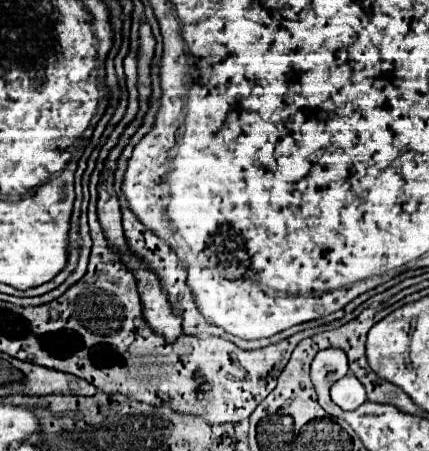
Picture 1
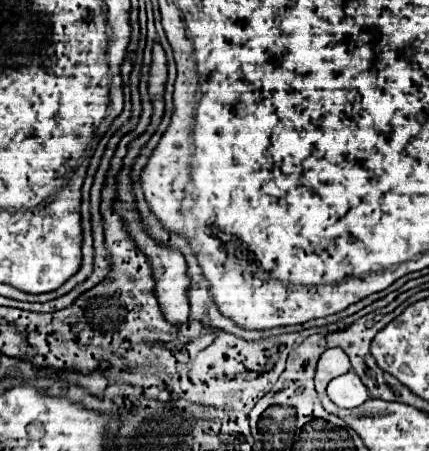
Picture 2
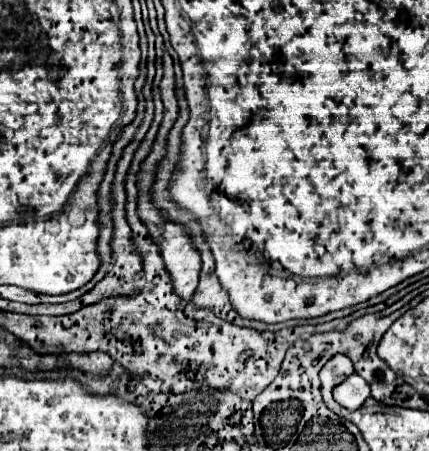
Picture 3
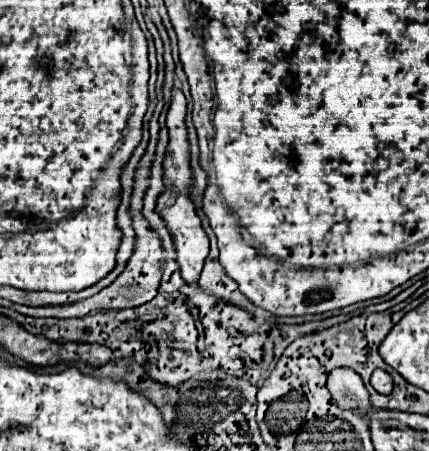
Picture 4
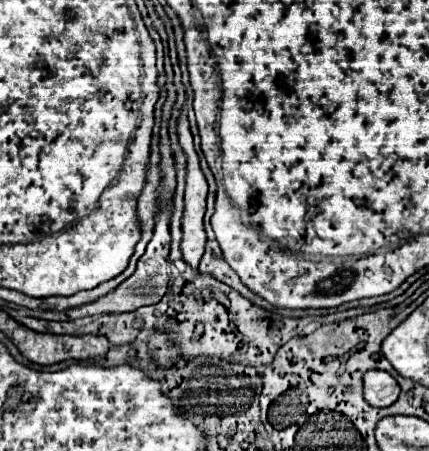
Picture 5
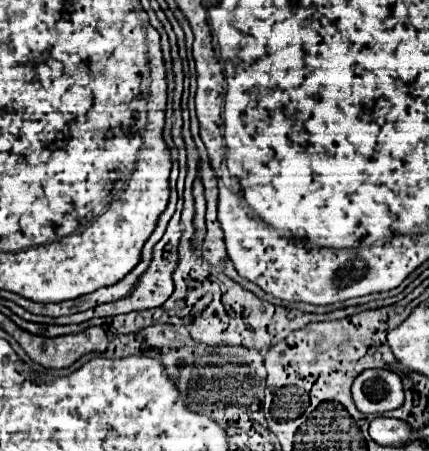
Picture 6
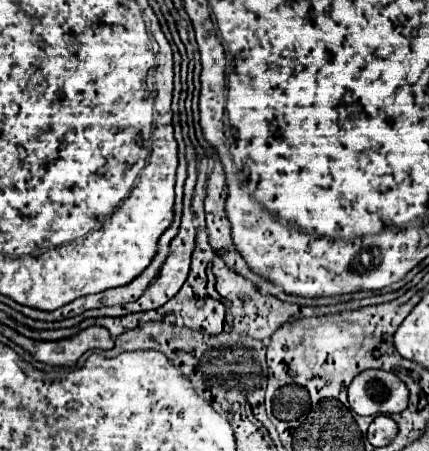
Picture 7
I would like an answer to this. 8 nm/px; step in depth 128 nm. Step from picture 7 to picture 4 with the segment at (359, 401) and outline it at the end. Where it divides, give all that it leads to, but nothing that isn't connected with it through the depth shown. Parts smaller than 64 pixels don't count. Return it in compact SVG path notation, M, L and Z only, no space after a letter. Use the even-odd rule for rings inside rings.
M374 370L370 384L372 384L374 390L380 392L380 394L388 394L388 392L392 390L392 378L390 378L390 374L384 372L384 370Z

